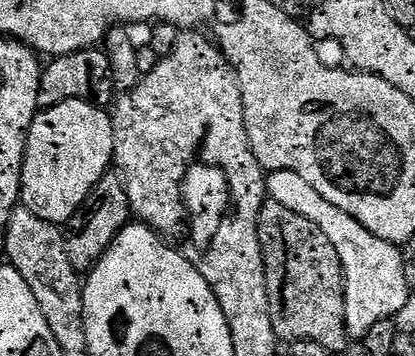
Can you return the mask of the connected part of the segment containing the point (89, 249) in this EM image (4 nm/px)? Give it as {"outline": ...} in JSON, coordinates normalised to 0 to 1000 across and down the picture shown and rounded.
{"outline":[[[260,483],[224,517],[224,539],[205,551],[205,573],[157,626],[157,708],[166,708],[166,742],[193,764],[214,764],[243,730],[243,719],[272,685],[296,638],[318,621],[320,604],[296,503],[284,486]]]}

